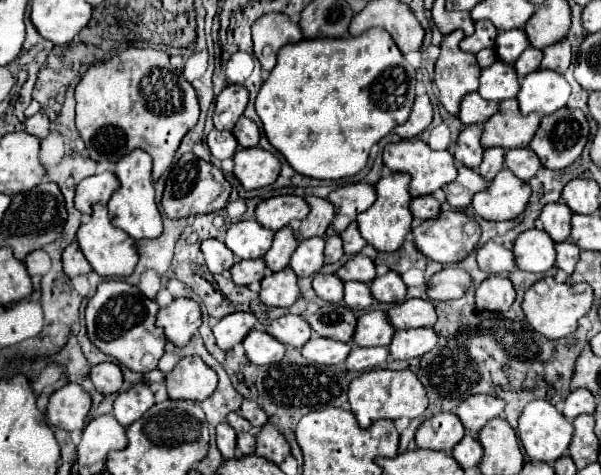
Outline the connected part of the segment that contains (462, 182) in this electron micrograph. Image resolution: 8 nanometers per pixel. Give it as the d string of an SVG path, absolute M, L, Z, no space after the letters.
M460 166L458 168L458 178L446 186L442 186L446 194L446 202L452 208L466 208L472 202L472 196L480 190L486 190L486 180L476 174L476 170Z

